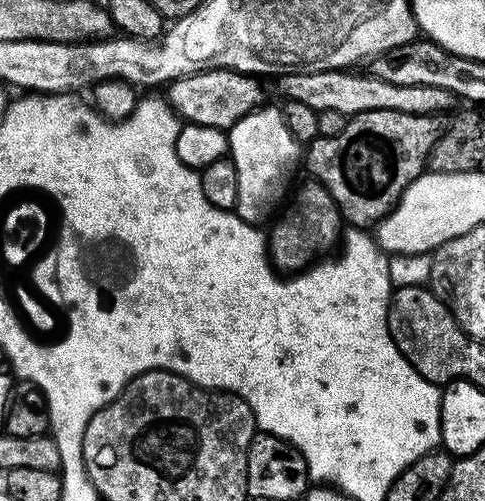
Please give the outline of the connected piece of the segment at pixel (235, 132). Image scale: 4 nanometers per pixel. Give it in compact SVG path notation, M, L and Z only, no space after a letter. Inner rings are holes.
M259 108L239 119L239 123L229 128L227 136L228 156L235 163L235 171L239 171L239 199L235 210L237 216L250 223L261 223L257 221L264 217L272 218L273 208L281 200L286 200L289 180L292 179L303 153L302 146L287 127L284 112L280 108Z

